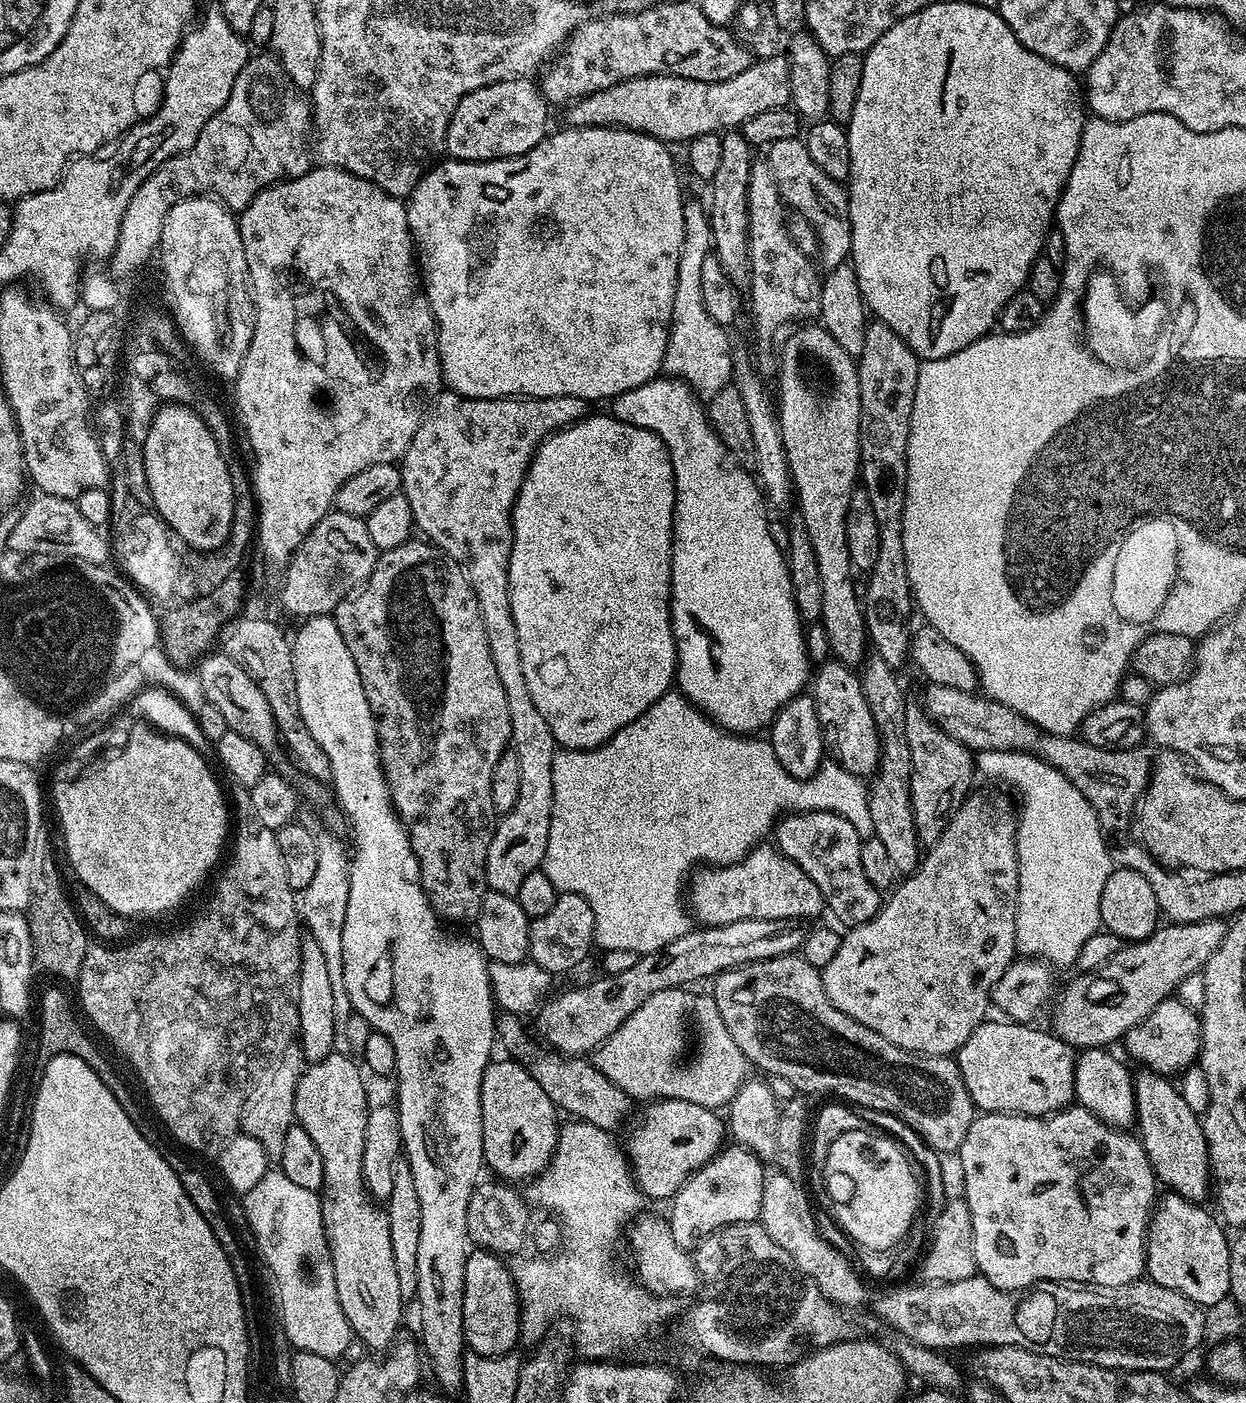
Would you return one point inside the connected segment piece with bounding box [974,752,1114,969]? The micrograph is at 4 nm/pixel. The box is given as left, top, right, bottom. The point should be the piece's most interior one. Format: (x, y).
(1063, 861)

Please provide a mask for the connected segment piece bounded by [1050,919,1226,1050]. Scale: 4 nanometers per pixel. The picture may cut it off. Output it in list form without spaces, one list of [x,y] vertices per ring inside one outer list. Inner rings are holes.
[[[1223,919],[1199,920],[1193,924],[1168,922],[1157,927],[1156,931],[1144,940],[1125,943],[1118,950],[1118,954],[1114,954],[1114,958],[1110,958],[1110,962],[1103,964],[1097,972],[1076,974],[1065,988],[1063,985],[1059,989],[1050,1008],[1051,1031],[1077,1050],[1108,1048],[1115,1040],[1116,1043],[1123,1041],[1128,1032],[1138,1026],[1138,1022],[1142,1022],[1142,1018],[1146,1018],[1146,1014],[1150,1014],[1154,1006],[1158,1006],[1158,1002],[1169,999],[1179,989],[1183,980],[1203,969],[1209,958],[1222,946],[1225,931],[1226,924]]]

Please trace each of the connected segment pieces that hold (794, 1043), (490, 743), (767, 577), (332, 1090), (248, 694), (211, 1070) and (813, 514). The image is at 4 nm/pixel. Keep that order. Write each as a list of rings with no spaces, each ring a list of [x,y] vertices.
[[[803,955],[741,964],[739,968],[721,972],[711,984],[710,995],[718,1006],[718,1014],[722,1014],[722,1022],[726,1022],[730,1038],[738,1042],[738,1050],[742,1050],[749,1065],[756,1067],[757,1064],[762,1071],[769,1072],[769,1077],[786,1078],[797,1093],[833,1092],[836,1095],[833,1097],[849,1105],[885,1112],[901,1120],[910,1131],[917,1132],[936,1154],[959,1151],[975,1120],[976,1107],[955,1059],[952,1056],[919,1056],[916,1052],[907,1052],[886,1042],[882,1034],[874,1034],[874,1030],[862,1026],[862,1022],[854,1022],[854,1018],[842,1014],[842,1010],[835,1008],[826,994],[821,969],[810,966]]]
[[[413,538],[402,546],[394,546],[394,550],[379,553],[372,573],[363,580],[342,602],[338,602],[334,619],[338,630],[342,630],[342,638],[346,641],[346,650],[350,650],[350,658],[354,658],[354,666],[358,666],[358,678],[362,678],[362,690],[366,694],[366,702],[370,702],[370,710],[376,718],[376,737],[380,743],[380,765],[384,768],[384,777],[392,795],[392,805],[408,830],[412,839],[412,849],[416,860],[420,863],[420,885],[428,895],[430,906],[436,911],[441,921],[468,920],[474,922],[484,910],[484,895],[490,891],[486,878],[486,854],[492,841],[494,813],[490,802],[490,778],[494,778],[494,766],[498,766],[498,758],[512,742],[512,723],[510,709],[506,707],[506,690],[502,690],[502,682],[498,682],[498,670],[494,670],[494,658],[490,654],[490,642],[486,642],[486,626],[482,626],[482,614],[478,610],[478,598],[464,577],[464,571],[453,564],[439,548],[423,539]]]
[[[657,378],[646,382],[642,386],[638,386],[634,390],[626,390],[622,394],[618,394],[614,397],[610,404],[611,415],[618,417],[622,422],[627,424],[633,424],[639,428],[645,428],[651,432],[656,432],[662,438],[662,442],[666,446],[666,450],[670,454],[670,462],[672,463],[672,473],[676,479],[676,513],[672,519],[672,633],[674,634],[674,642],[676,643],[676,679],[674,681],[675,687],[678,691],[688,699],[689,702],[696,708],[700,709],[705,716],[708,717],[712,723],[716,724],[719,728],[724,728],[728,732],[735,734],[756,734],[759,728],[767,729],[771,725],[772,719],[775,718],[777,712],[782,710],[782,706],[786,706],[786,702],[790,702],[795,696],[801,695],[805,691],[806,685],[810,680],[810,668],[808,672],[808,652],[804,649],[804,636],[803,632],[805,625],[802,623],[799,610],[795,606],[795,598],[792,597],[790,574],[788,573],[788,561],[785,553],[780,551],[778,546],[774,544],[774,538],[772,537],[773,529],[768,526],[768,512],[766,507],[765,495],[761,489],[761,486],[754,479],[753,473],[749,469],[744,468],[735,458],[728,453],[726,446],[718,438],[718,434],[712,428],[712,425],[708,422],[708,413],[702,400],[693,391],[691,386],[685,384],[680,379],[675,378]]]
[[[332,1052],[326,1058],[305,1067],[300,1073],[300,1081],[294,1094],[295,1123],[300,1124],[306,1134],[310,1134],[310,1142],[314,1142],[314,1146],[318,1146],[318,1154],[322,1154],[322,1222],[328,1239],[328,1253],[332,1255],[334,1282],[342,1314],[346,1314],[346,1322],[350,1322],[352,1335],[357,1341],[362,1340],[368,1347],[382,1352],[390,1348],[397,1339],[396,1331],[400,1328],[400,1315],[404,1312],[406,1297],[402,1290],[398,1290],[398,1270],[394,1270],[394,1249],[390,1247],[387,1211],[370,1199],[370,1193],[364,1187],[362,1146],[366,1142],[366,1118],[370,1101],[364,1093],[364,1080],[360,1077],[361,1065],[357,1061],[356,1065],[354,1061],[352,1056]]]
[[[222,650],[213,651],[199,661],[198,673],[207,703],[213,704],[222,713],[222,718],[226,718],[228,731],[242,734],[242,738],[250,738],[254,746],[264,751],[273,769],[283,769],[286,752],[276,730],[274,714],[270,714],[270,702],[266,702],[266,694],[258,690],[254,678],[250,678],[250,674],[246,674],[246,670],[242,670],[242,666],[238,666],[238,662]]]
[[[240,802],[240,805],[234,808],[234,816],[234,835],[230,840],[232,857],[229,858],[228,865],[226,865],[227,860],[223,865],[224,873],[221,874],[220,881],[217,882],[216,889],[208,900],[208,905],[189,924],[184,924],[181,928],[172,928],[169,932],[152,932],[141,940],[133,939],[119,946],[89,947],[78,977],[80,1004],[84,1007],[85,1014],[92,1019],[93,1026],[128,1059],[129,1066],[136,1071],[136,1076],[140,1079],[140,1084],[144,1087],[153,1110],[156,1111],[155,1119],[160,1124],[164,1123],[168,1127],[169,1134],[178,1143],[185,1144],[190,1151],[209,1152],[209,1154],[219,1152],[228,1139],[241,1131],[246,1103],[244,1079],[248,1076],[248,1068],[271,1069],[272,1061],[293,1043],[300,1023],[296,1005],[302,935],[302,920],[298,915],[298,896],[293,892],[290,882],[286,882],[286,866],[282,863],[282,850],[278,850],[275,831],[262,826],[262,822],[254,818],[247,803]]]
[[[808,322],[796,330],[785,342],[784,349],[779,349],[778,352],[778,419],[782,430],[782,446],[786,446],[794,500],[798,508],[800,504],[798,518],[809,535],[814,554],[817,555],[822,582],[822,612],[819,623],[824,624],[824,636],[828,639],[829,650],[832,651],[829,653],[842,664],[860,666],[866,659],[870,641],[868,631],[864,628],[864,610],[858,595],[858,584],[856,588],[852,581],[854,569],[846,542],[846,514],[852,508],[852,494],[857,491],[860,475],[860,387],[856,373],[857,361],[819,323]]]

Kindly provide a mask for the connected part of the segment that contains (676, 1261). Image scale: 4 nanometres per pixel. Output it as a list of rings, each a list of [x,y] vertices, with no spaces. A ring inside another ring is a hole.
[[[641,1214],[635,1217],[634,1223],[627,1229],[626,1244],[632,1247],[632,1256],[636,1259],[635,1279],[655,1296],[671,1294],[680,1298],[683,1292],[692,1292],[701,1287],[702,1277],[696,1269],[695,1259],[690,1255],[689,1249],[678,1246],[674,1242],[674,1234],[670,1234],[670,1226],[663,1215],[647,1216]]]

